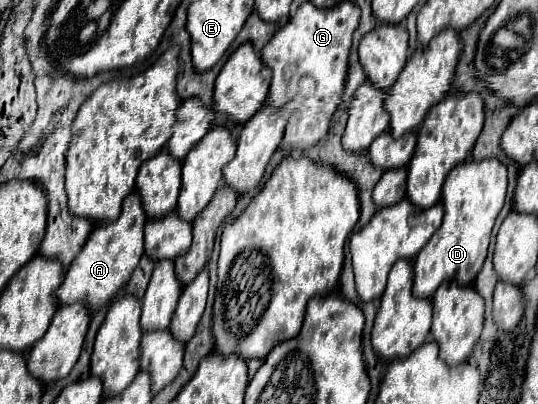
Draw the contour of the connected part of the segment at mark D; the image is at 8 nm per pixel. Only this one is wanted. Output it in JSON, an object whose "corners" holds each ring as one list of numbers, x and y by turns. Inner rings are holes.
{"corners":[[495,158,481,162,463,162,455,166,443,184,443,224,437,234,423,246,413,264,413,294,417,298,431,298,437,286,445,278,459,276,461,284,471,284,479,274,487,248,491,230,499,210,503,208,507,192,507,170]]}

